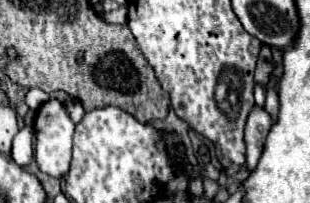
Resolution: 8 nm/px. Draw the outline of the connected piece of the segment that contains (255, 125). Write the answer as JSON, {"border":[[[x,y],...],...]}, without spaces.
{"border":[[[253,108],[247,126],[245,126],[245,144],[247,144],[247,170],[253,170],[259,162],[259,156],[263,152],[263,144],[267,138],[267,132],[271,128],[271,116],[265,108]]]}

